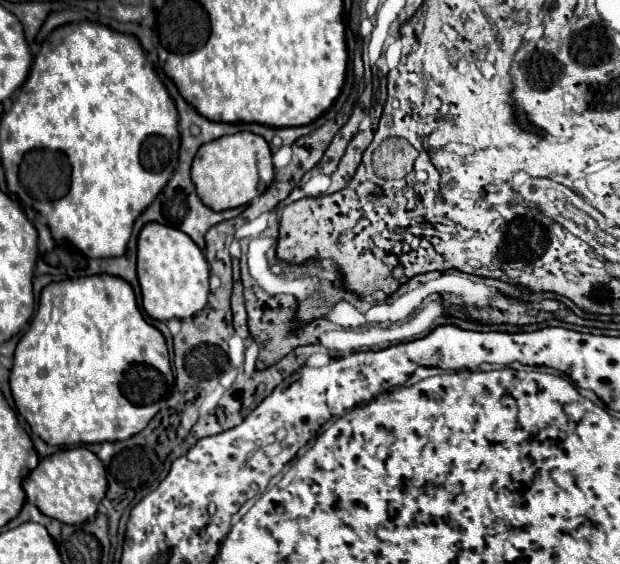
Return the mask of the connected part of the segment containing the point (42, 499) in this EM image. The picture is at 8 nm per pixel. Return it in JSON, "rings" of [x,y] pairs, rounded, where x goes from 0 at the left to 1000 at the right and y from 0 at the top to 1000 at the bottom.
{"rings":[[[113,794],[65,816],[65,823],[48,837],[35,862],[45,890],[58,894],[58,901],[65,901],[65,908],[71,908],[74,915],[90,918],[100,929],[135,929],[155,911],[174,858],[168,823],[155,805],[139,794]]]}

